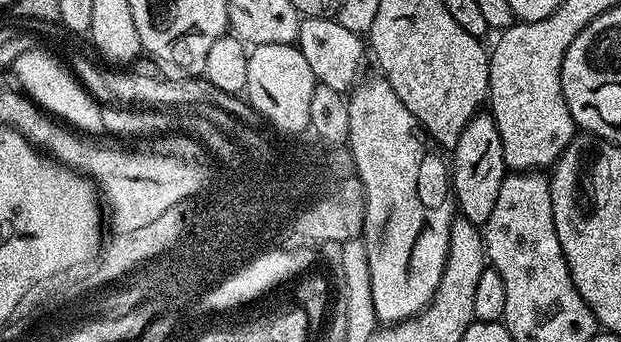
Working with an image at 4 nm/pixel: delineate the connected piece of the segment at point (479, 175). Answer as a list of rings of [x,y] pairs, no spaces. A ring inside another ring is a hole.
[[[478,112],[477,116],[467,123],[467,127],[463,127],[459,143],[451,150],[451,193],[460,216],[465,217],[472,225],[484,226],[495,208],[495,197],[499,195],[499,187],[506,172],[499,127],[488,112]]]

